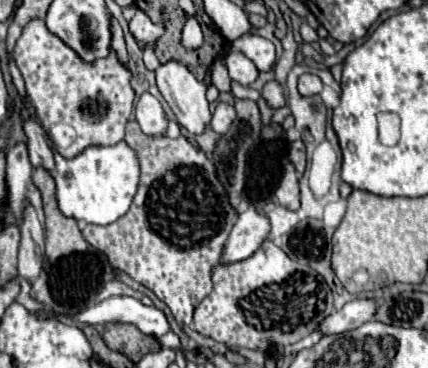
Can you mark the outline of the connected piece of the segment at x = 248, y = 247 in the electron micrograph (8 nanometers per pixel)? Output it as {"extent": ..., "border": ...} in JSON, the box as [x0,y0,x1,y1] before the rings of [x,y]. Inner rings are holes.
{"extent":[220,206,270,266],"border":[[[250,206],[238,216],[238,222],[234,224],[230,232],[220,264],[226,266],[226,264],[236,264],[240,260],[250,258],[260,248],[260,244],[266,240],[268,232],[270,232],[268,218],[256,212],[254,206]]]}

